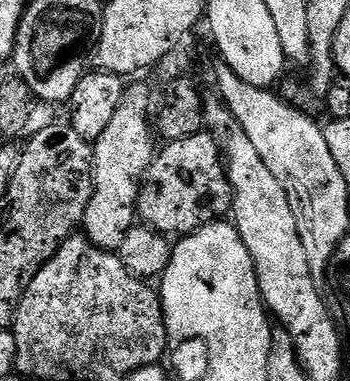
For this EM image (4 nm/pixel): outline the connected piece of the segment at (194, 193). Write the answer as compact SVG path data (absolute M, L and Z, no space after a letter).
M200 133L167 143L149 165L139 184L137 215L152 231L164 237L192 235L206 223L224 218L232 210L233 192L227 180L223 152L214 134Z

